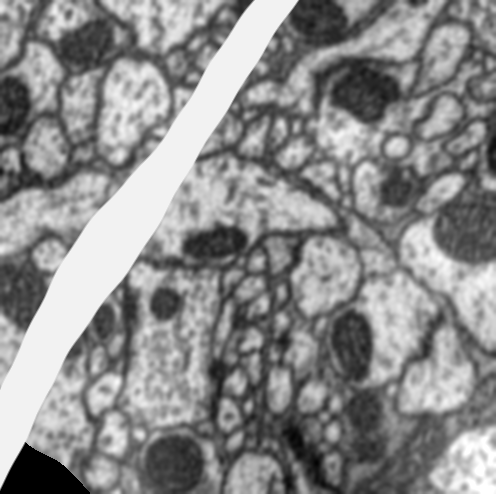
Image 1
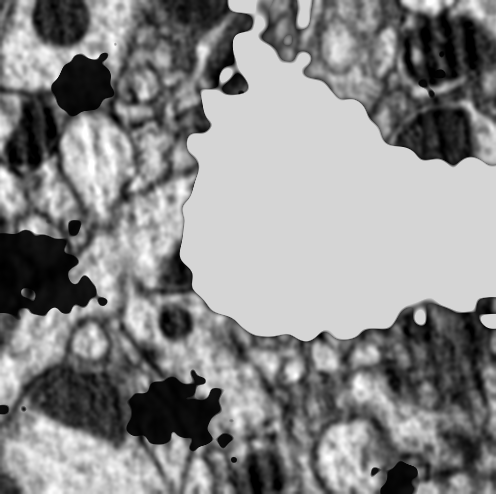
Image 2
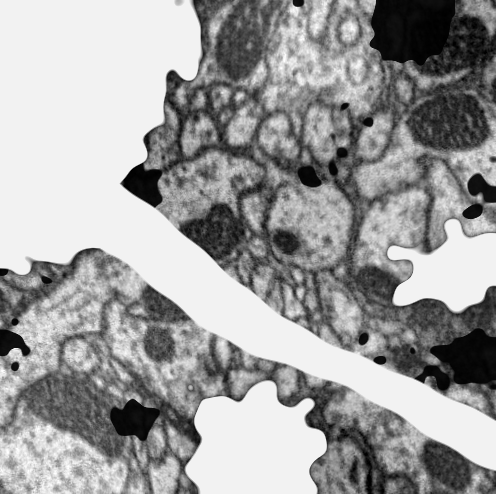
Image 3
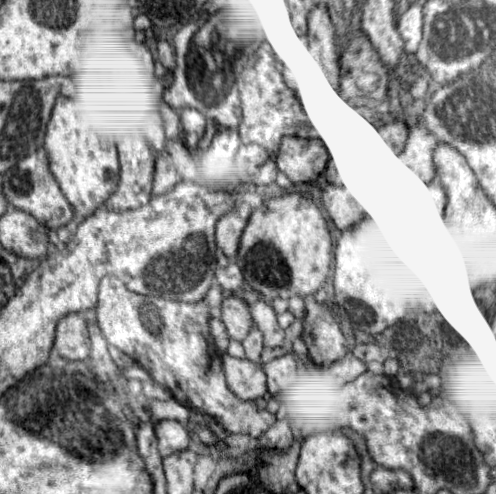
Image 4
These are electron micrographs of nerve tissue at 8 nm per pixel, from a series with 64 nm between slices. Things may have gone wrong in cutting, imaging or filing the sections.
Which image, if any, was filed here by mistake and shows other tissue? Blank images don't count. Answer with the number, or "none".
none

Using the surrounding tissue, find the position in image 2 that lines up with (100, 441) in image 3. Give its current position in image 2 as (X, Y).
(104, 433)

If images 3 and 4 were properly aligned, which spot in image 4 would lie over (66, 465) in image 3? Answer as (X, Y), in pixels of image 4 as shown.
(43, 476)

